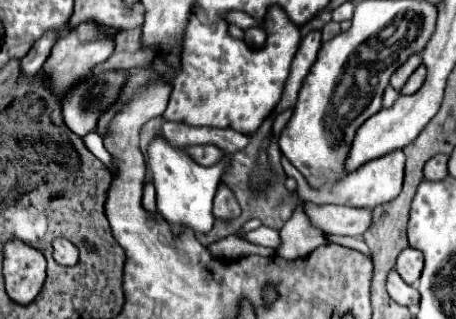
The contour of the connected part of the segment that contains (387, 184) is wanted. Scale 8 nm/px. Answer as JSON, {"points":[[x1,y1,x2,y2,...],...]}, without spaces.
{"points":[[393,151,391,155,383,155,383,159,373,159,371,163,367,163,367,165,359,167,357,171,349,173,347,177,343,177,339,183,325,185,317,191,307,185,307,181,303,179,303,175,299,171,295,175,295,167,287,161,285,155,281,155,281,165,283,165,285,173,297,181,299,199,307,199,307,201,313,201,313,203,349,205,349,207,375,207,375,205,387,203,387,201,391,201,399,195,401,185,403,185,403,173,405,173,405,153,403,151]]}

